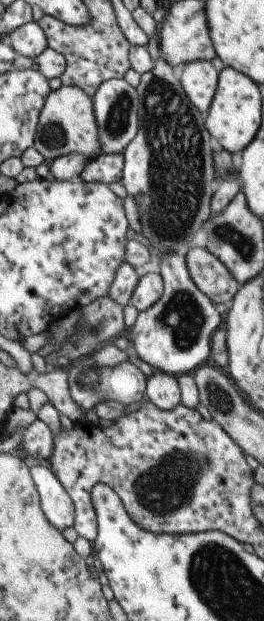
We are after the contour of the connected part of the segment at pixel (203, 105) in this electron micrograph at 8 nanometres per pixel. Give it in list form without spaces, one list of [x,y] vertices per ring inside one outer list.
[[[193,61],[185,65],[180,78],[191,102],[207,115],[218,92],[220,73],[210,61]]]

